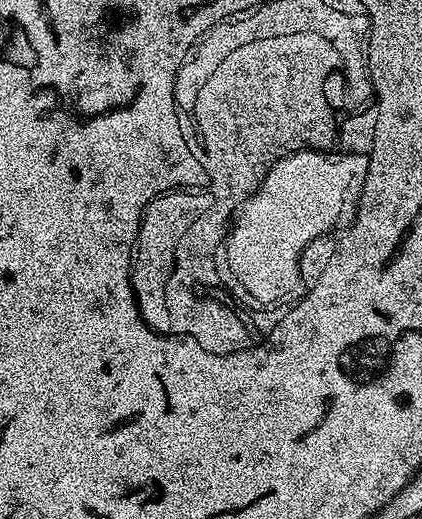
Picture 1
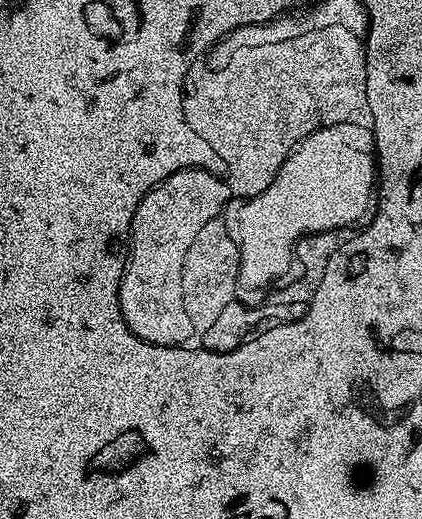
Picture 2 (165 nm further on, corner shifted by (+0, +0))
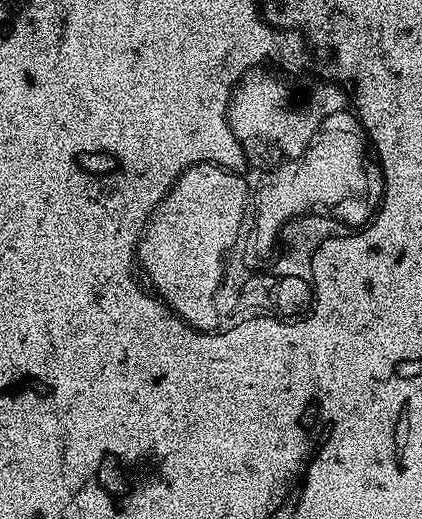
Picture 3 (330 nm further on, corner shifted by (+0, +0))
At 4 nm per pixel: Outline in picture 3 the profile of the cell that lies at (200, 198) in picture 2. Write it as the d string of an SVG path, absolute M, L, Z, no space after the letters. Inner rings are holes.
M195 164L176 180L175 188L156 208L152 223L137 245L137 263L165 304L170 300L192 300L192 286L215 287L220 280L220 252L238 236L243 197L242 182L219 164Z

